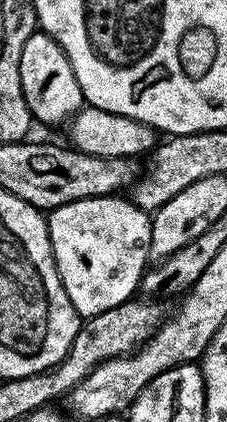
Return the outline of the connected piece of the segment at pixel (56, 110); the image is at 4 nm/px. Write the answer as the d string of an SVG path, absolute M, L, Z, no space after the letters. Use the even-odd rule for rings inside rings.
M39 30L26 41L26 47L22 49L22 94L26 98L26 106L32 112L33 121L40 123L41 120L44 124L63 125L86 104L78 86L78 78L62 46Z

